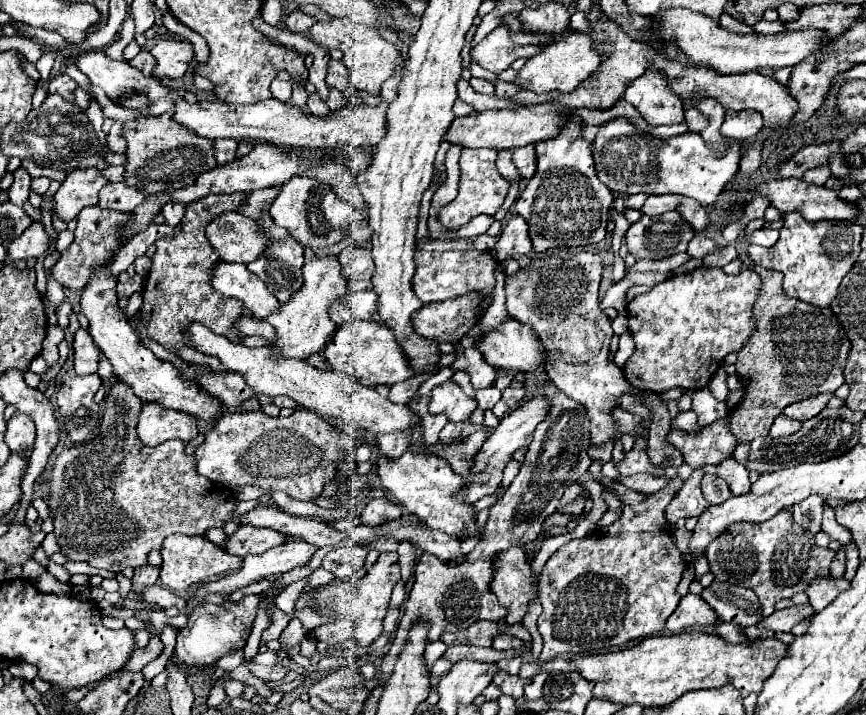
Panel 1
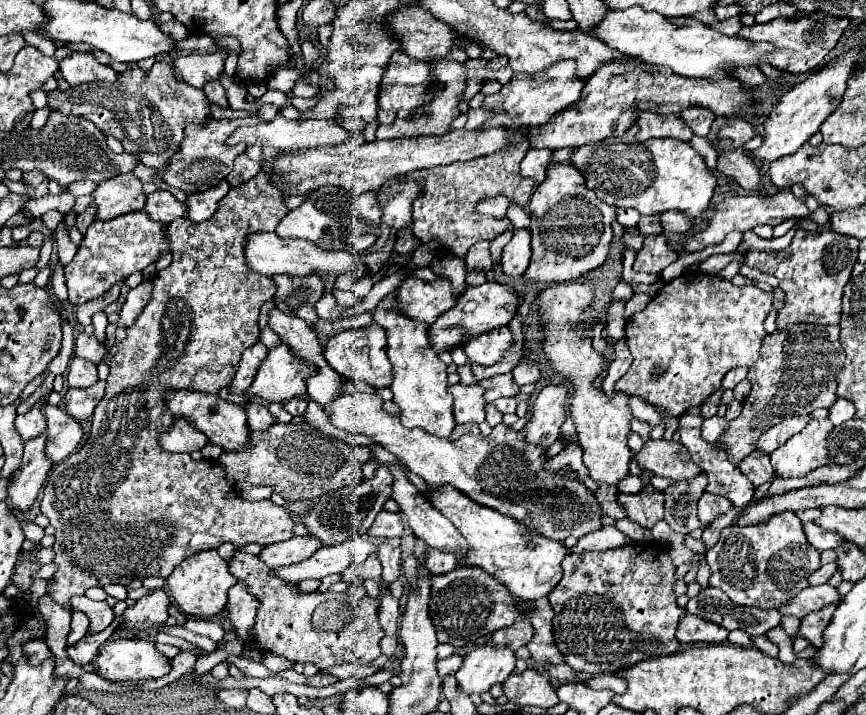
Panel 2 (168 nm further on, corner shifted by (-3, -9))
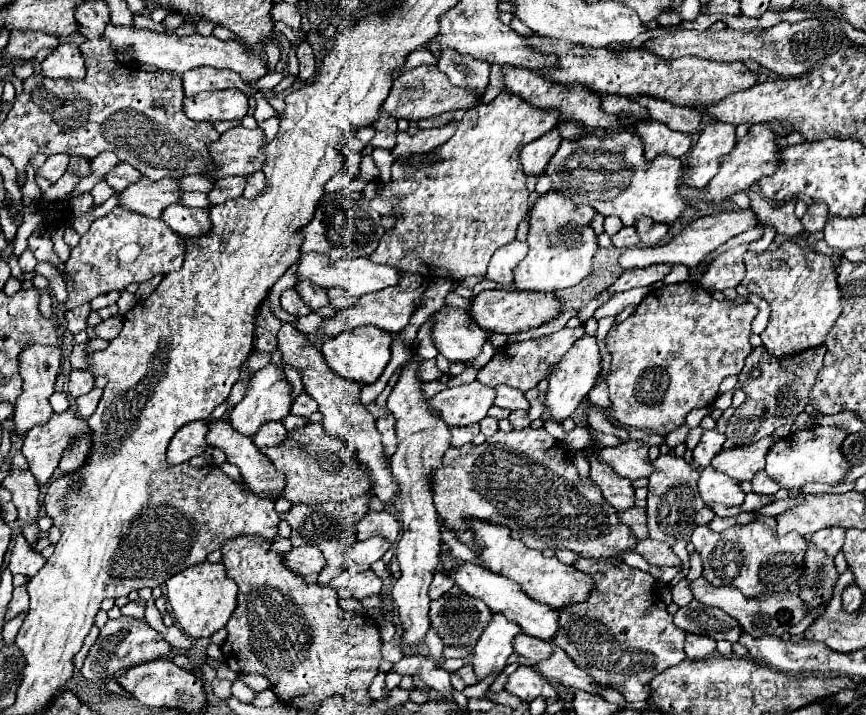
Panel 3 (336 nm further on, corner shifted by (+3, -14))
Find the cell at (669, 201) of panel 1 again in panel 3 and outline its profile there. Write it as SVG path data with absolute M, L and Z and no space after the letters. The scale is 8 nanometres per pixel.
M623 227L617 235L611 237L615 247L633 247L639 245L639 235L635 231L635 227Z

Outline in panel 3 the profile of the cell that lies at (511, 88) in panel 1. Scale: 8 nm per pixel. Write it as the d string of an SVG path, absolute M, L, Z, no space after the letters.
M441 47L437 67L459 87L475 87L477 91L487 89L489 65L471 55L461 55L451 47Z

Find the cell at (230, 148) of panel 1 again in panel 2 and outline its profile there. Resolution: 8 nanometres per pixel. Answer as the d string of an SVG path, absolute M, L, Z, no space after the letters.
M239 154L235 158L235 166L233 166L231 174L227 176L227 182L229 182L229 186L239 186L239 184L251 180L253 176L257 176L259 172L261 172L261 164L259 162L253 162L245 154Z

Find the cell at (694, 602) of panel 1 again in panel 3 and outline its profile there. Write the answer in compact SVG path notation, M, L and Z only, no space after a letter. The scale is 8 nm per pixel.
M687 635L685 639L685 653L687 659L707 659L715 653L715 641L701 637L701 635Z

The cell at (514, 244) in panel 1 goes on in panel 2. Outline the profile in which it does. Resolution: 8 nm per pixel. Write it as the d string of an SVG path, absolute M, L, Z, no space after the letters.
M517 228L509 244L503 248L501 266L509 276L523 276L531 260L531 234L527 228Z

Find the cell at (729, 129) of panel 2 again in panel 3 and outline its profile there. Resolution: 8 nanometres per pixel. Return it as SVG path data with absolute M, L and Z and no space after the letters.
M711 123L701 129L699 141L687 153L685 185L703 189L719 169L719 159L735 145L735 127L729 123Z

